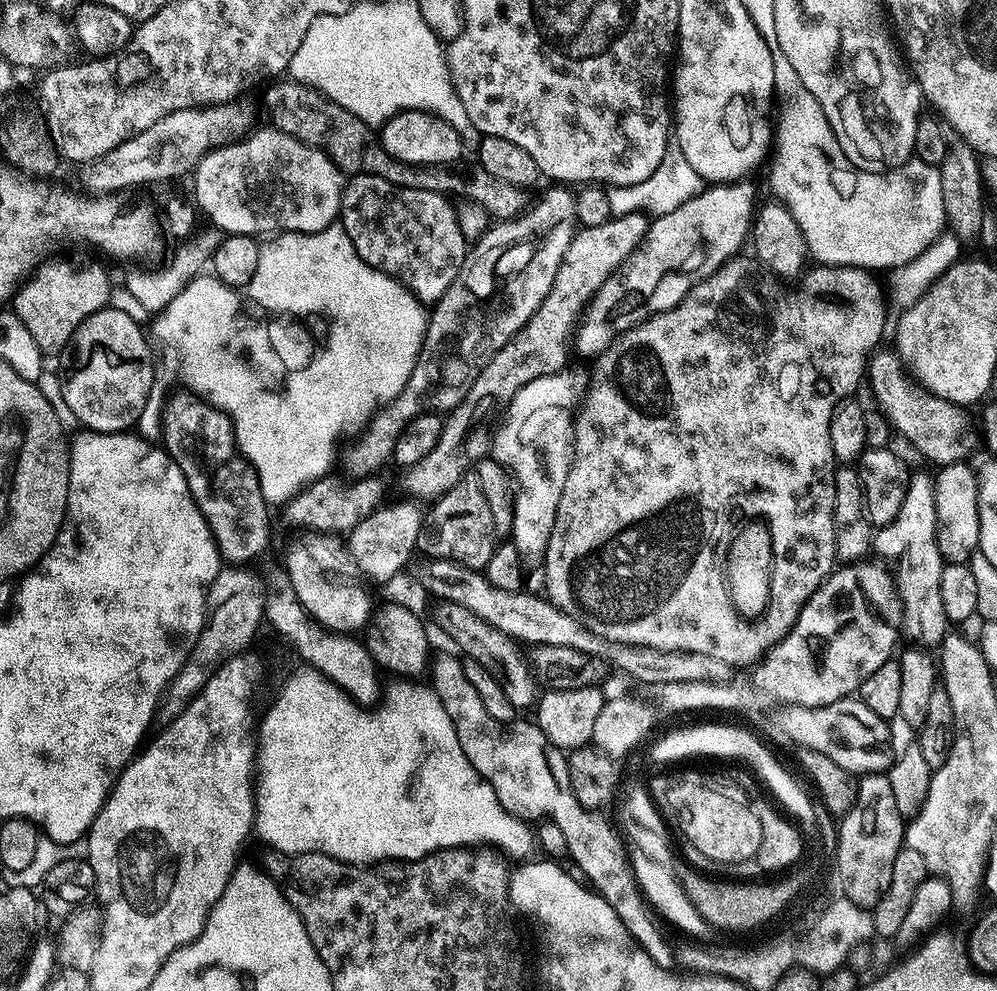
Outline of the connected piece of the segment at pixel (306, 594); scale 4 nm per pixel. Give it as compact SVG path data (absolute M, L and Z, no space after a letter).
M301 532L297 540L289 542L288 553L282 560L283 568L290 574L290 582L294 582L294 594L298 594L298 602L321 628L341 634L359 633L367 625L374 604L367 590L360 585L362 582L356 564L348 553L347 543L331 532Z

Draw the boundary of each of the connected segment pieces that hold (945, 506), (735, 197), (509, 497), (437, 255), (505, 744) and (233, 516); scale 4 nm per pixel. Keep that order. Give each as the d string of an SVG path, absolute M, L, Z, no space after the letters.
M971 463L945 464L934 472L934 514L940 557L949 564L967 564L980 546L980 519L976 494L976 472Z
M716 182L705 190L697 191L694 198L682 202L678 210L655 217L648 225L648 232L640 244L614 270L599 290L592 295L574 328L574 348L587 358L595 358L605 352L620 333L630 330L658 312L674 307L698 282L710 278L724 263L741 251L744 239L749 239L754 216L756 188L749 182Z
M491 458L479 460L446 495L431 505L432 516L424 516L417 549L429 558L450 560L464 568L482 570L501 544L509 539L513 499L510 476L504 465Z
M370 174L348 176L338 222L364 261L378 271L393 276L400 284L405 284L422 302L435 302L446 294L466 255L466 241L462 230L458 230L456 209L447 197L430 190L410 190L394 182L386 182L386 178Z
M440 656L437 660L435 657L431 661L430 686L438 694L438 702L442 702L446 714L450 714L450 722L454 722L454 734L458 734L458 746L462 746L462 754L470 758L470 766L474 766L474 770L478 770L481 778L492 787L494 794L498 794L498 802L511 816L525 822L545 820L556 824L558 830L566 834L570 860L588 875L587 883L606 902L610 902L610 906L614 906L614 914L622 918L637 945L659 964L671 965L674 952L668 949L667 942L660 937L660 930L652 921L653 913L636 883L630 856L626 848L624 852L623 842L600 817L603 815L584 808L578 798L574 798L567 755L549 744L546 734L542 734L534 722L528 721L527 724L520 718L506 726L505 721L490 718L482 698L478 698L478 690L474 690L474 686L470 686L470 678L466 678L464 660L456 656Z
M191 390L183 391L174 393L165 402L164 408L162 407L162 447L171 456L174 463L182 470L182 474L186 478L186 486L190 490L190 494L194 498L198 510L206 518L208 528L211 530L212 536L216 539L216 549L220 552L221 557L232 566L251 565L251 560L258 559L268 548L268 512L270 512L270 505L264 500L264 495L258 482L258 474L252 469L251 462L245 456L242 456L240 449L236 447L236 431L232 428L232 420L228 417L228 414L223 409L217 408L215 404L208 403L207 400L201 398L195 392Z

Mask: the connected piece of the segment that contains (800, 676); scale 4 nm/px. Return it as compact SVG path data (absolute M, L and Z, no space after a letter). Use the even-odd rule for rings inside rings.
M852 562L847 566L840 566L833 571L832 575L825 580L820 589L808 599L806 606L802 610L802 614L798 614L798 622L794 627L784 635L783 639L779 640L776 645L769 649L767 656L762 661L764 673L761 674L759 683L769 688L774 695L780 699L780 702L787 704L798 704L800 706L810 706L817 708L818 706L826 706L830 702L838 702L839 700L849 699L859 689L860 684L866 679L870 678L870 674L874 674L874 670L878 670L878 666L882 666L885 662L893 659L896 648L896 632L898 636L898 628L892 623L897 623L898 616L894 611L894 605L897 603L896 593L892 578L887 567L881 566L879 563L868 564L869 562Z

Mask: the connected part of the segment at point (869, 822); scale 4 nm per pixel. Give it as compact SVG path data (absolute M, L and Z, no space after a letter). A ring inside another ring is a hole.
M864 774L859 777L857 802L839 821L840 832L836 836L836 868L844 883L844 893L850 902L865 910L875 909L886 894L894 874L894 862L901 848L905 847L904 830L906 817L898 814L898 802L894 802L894 790L887 774Z

